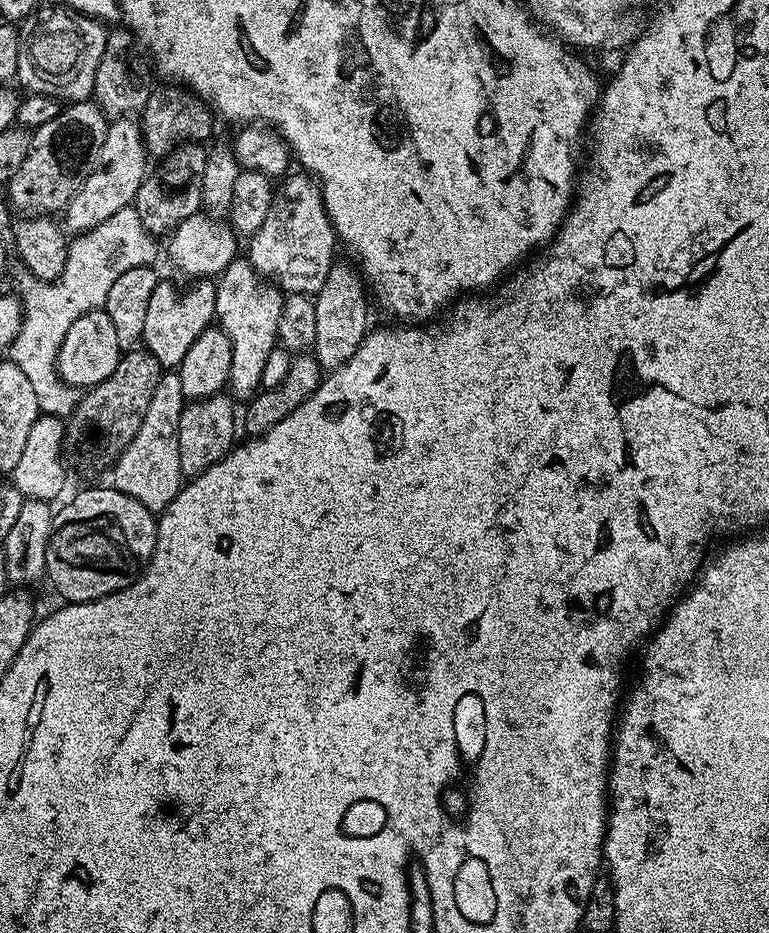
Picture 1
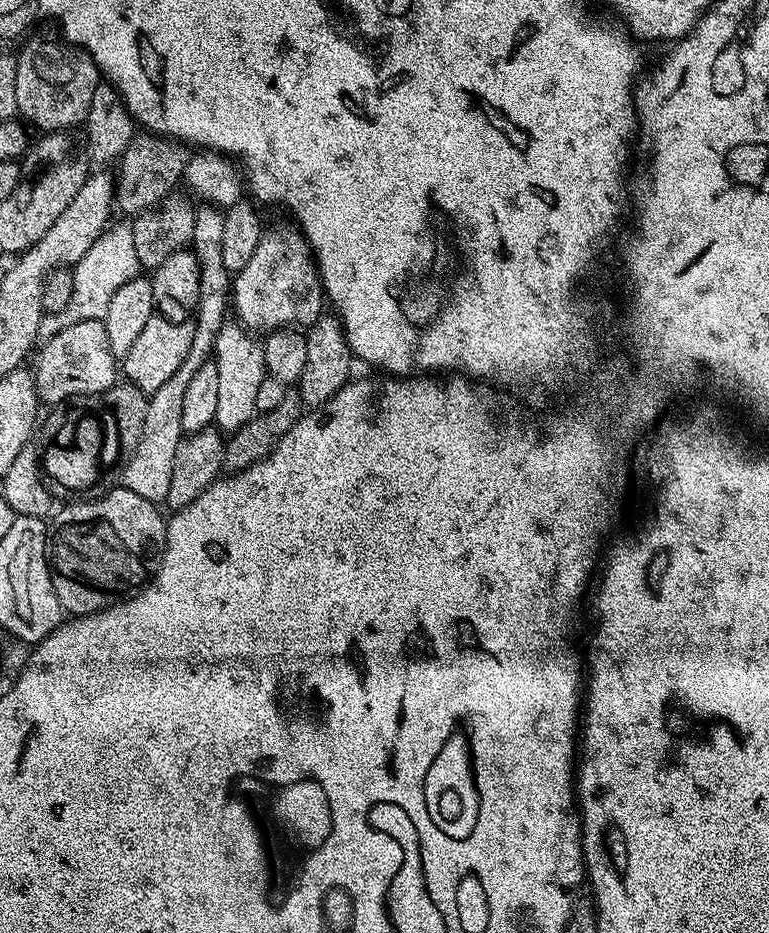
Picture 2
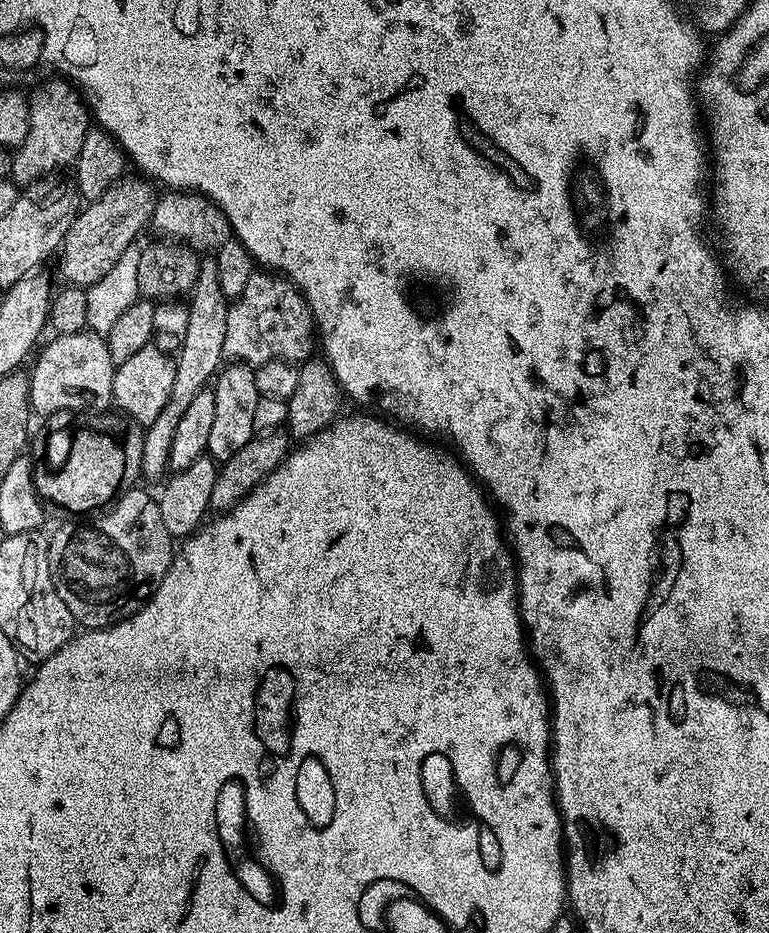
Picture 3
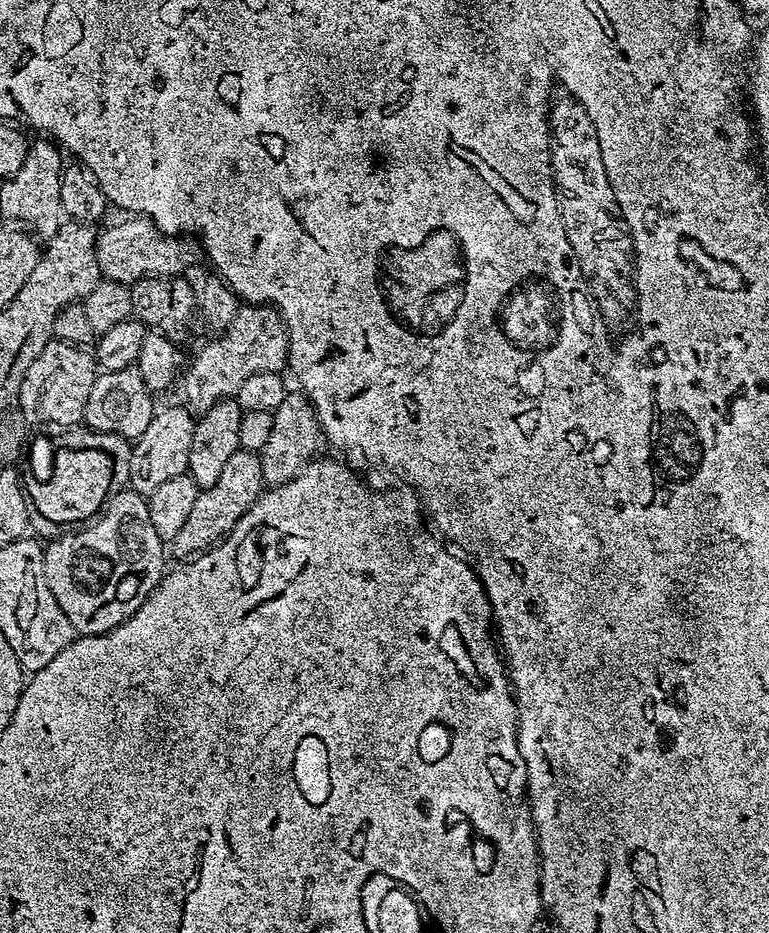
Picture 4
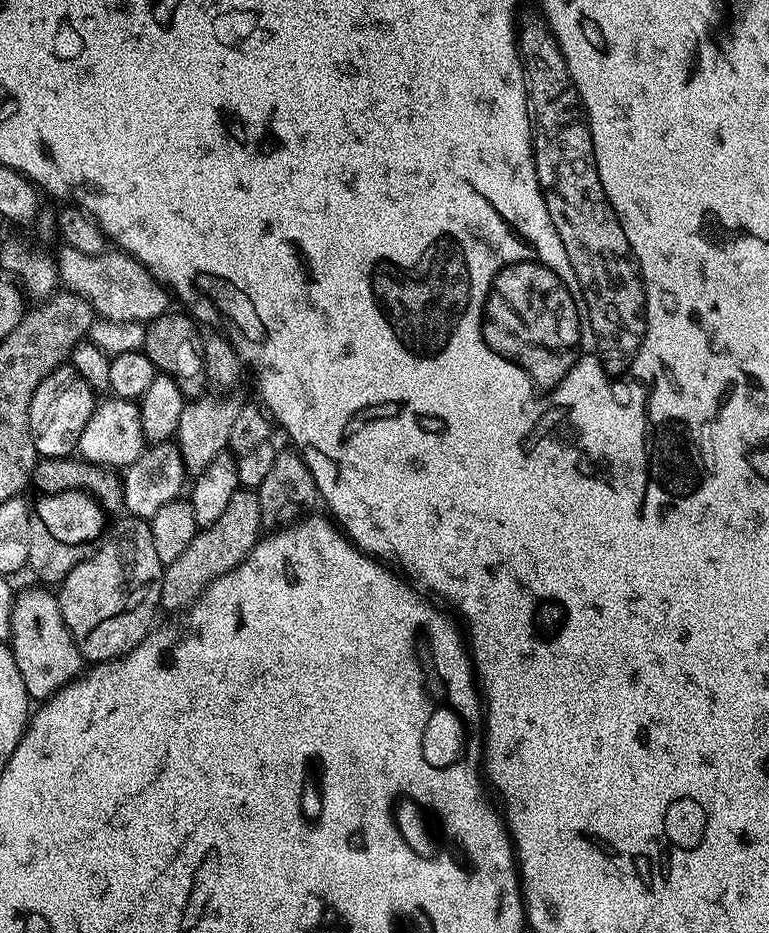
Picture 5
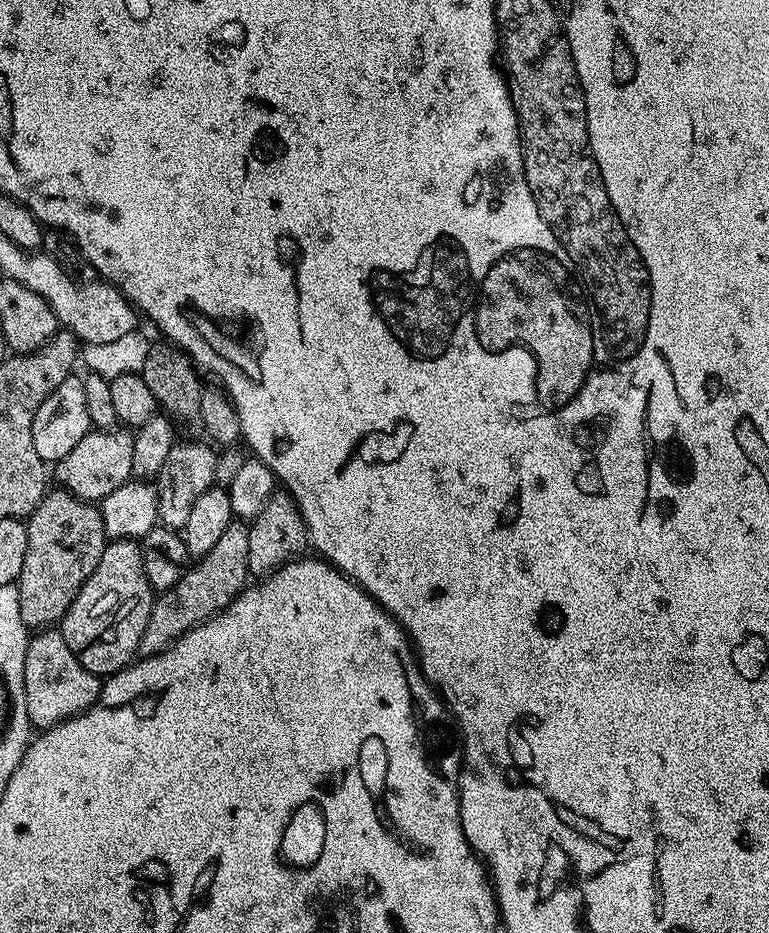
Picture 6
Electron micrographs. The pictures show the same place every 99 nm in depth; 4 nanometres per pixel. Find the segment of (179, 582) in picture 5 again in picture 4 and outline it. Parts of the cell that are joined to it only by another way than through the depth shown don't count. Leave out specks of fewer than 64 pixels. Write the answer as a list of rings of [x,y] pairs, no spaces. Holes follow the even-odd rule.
[[[236,452],[227,471],[219,479],[214,488],[205,491],[198,498],[194,514],[190,516],[190,522],[182,530],[182,534],[174,541],[177,548],[184,556],[195,557],[204,554],[213,546],[219,545],[223,536],[228,536],[240,524],[240,519],[248,511],[255,509],[260,503],[260,497],[266,491],[263,474],[264,461],[255,452]]]

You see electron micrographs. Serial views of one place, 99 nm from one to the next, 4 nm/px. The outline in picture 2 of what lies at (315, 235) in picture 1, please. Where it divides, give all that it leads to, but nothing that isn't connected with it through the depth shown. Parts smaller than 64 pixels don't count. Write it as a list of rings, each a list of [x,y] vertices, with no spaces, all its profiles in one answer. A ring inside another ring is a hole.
[[[292,228],[265,231],[250,262],[235,273],[231,281],[230,304],[235,319],[249,330],[287,329],[308,311],[312,314],[325,311],[326,297],[324,286],[320,283],[320,272],[316,268],[316,258],[303,232]]]

